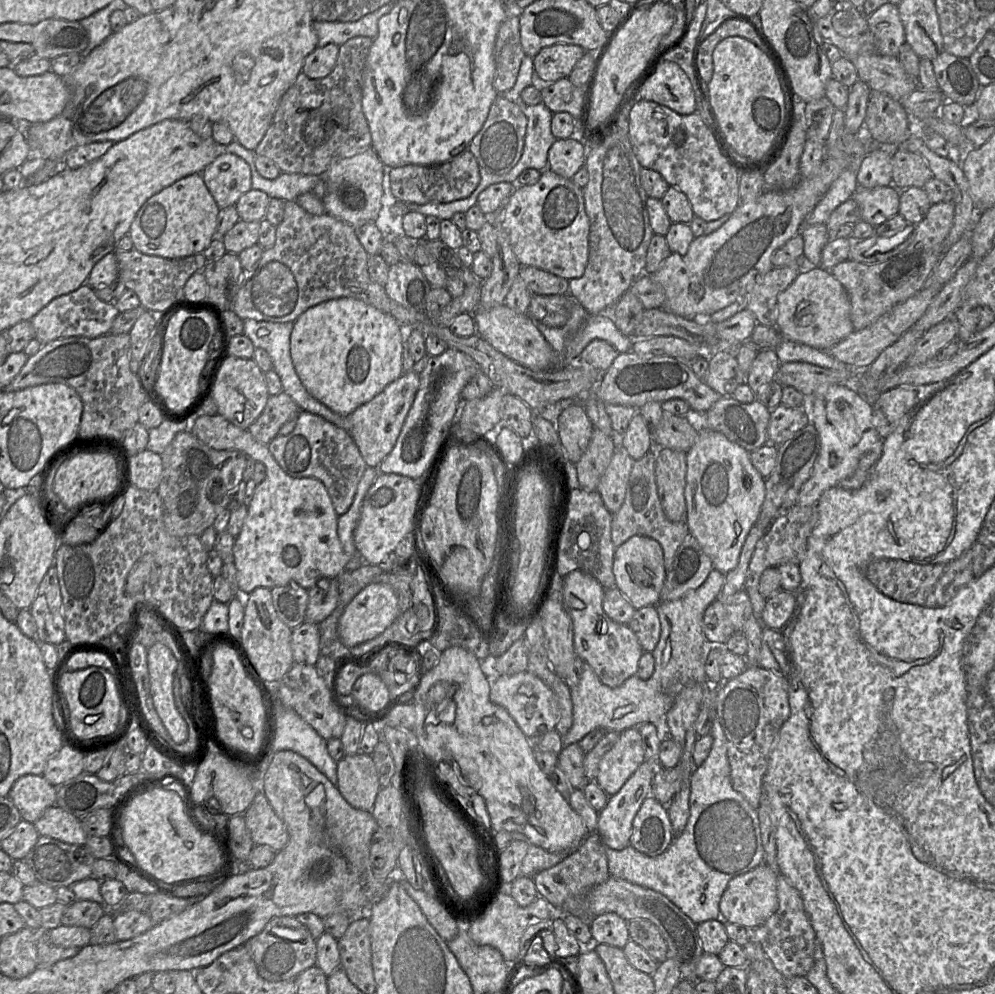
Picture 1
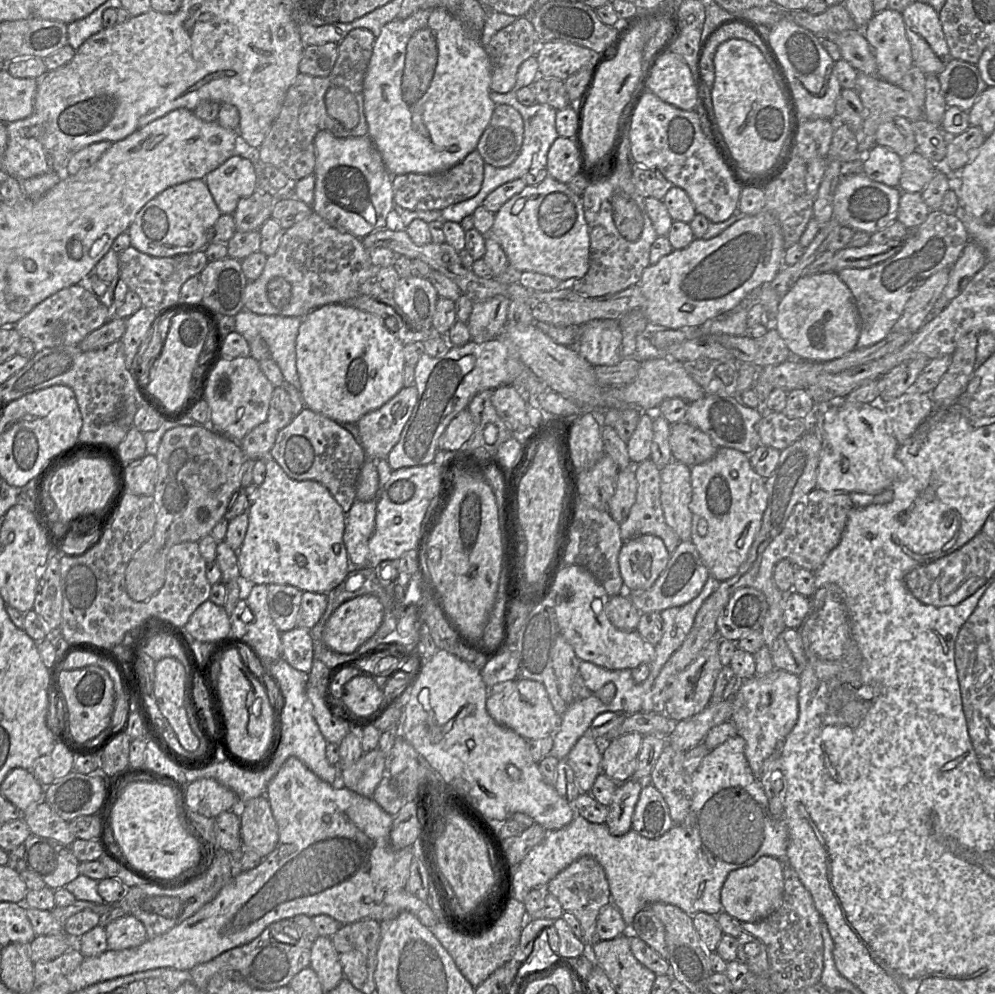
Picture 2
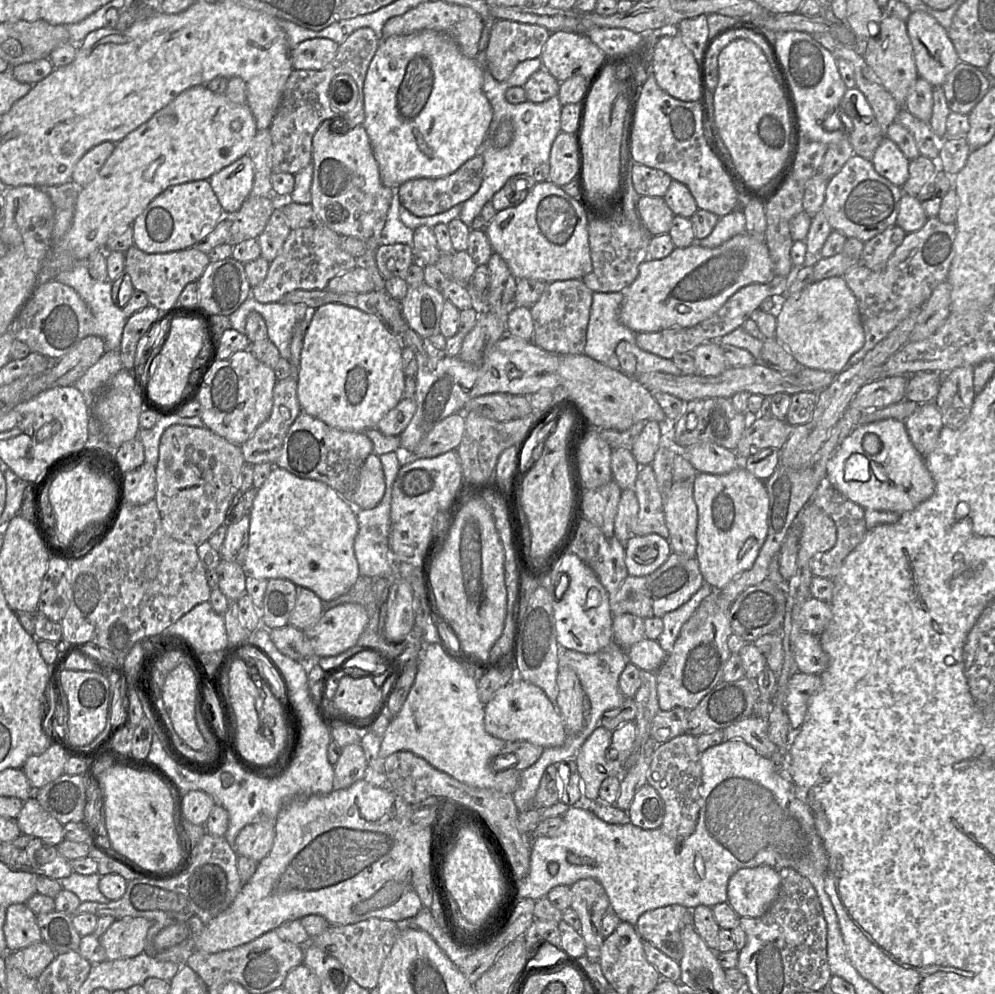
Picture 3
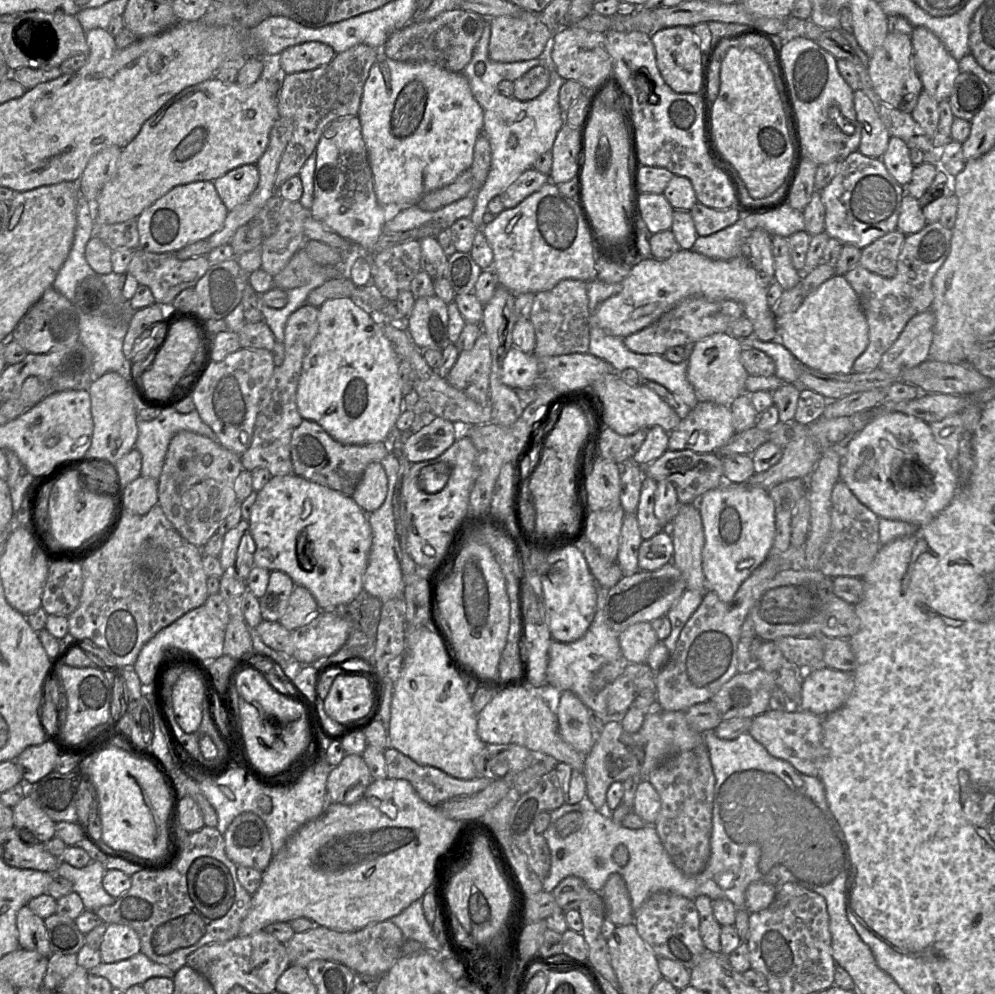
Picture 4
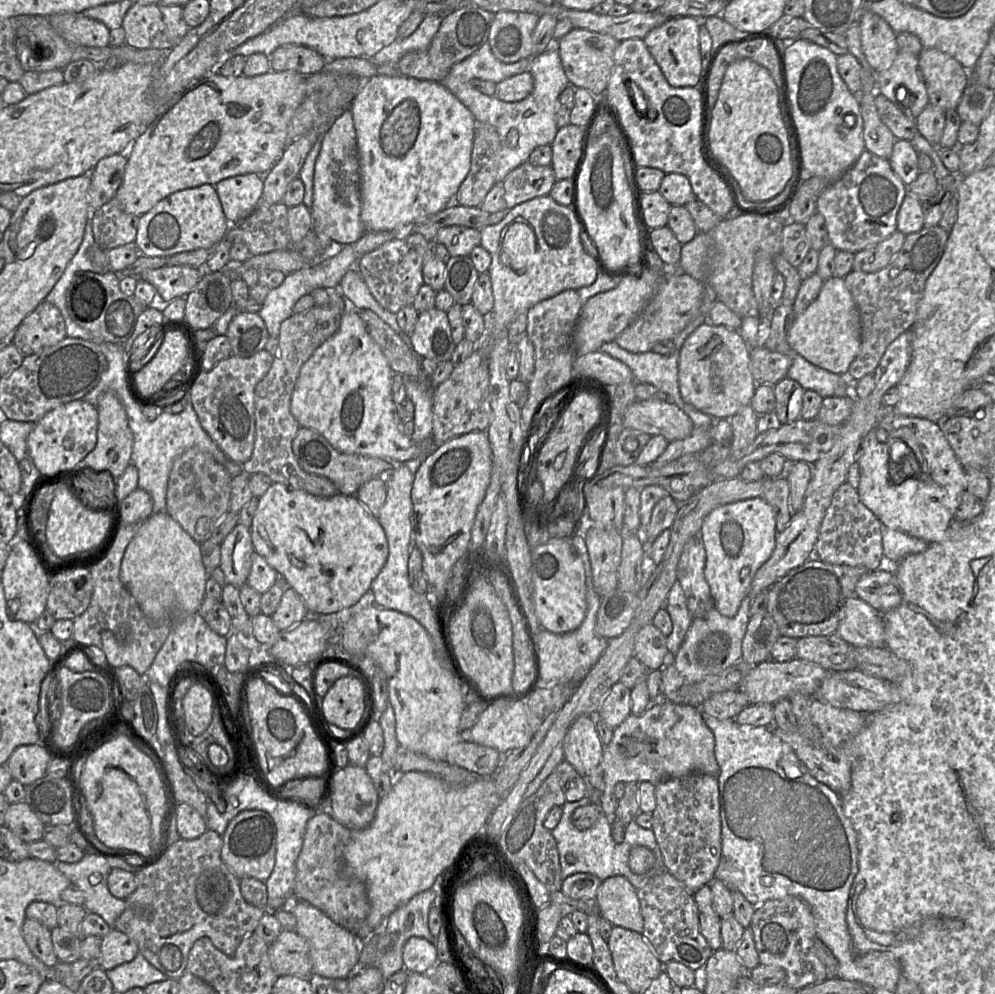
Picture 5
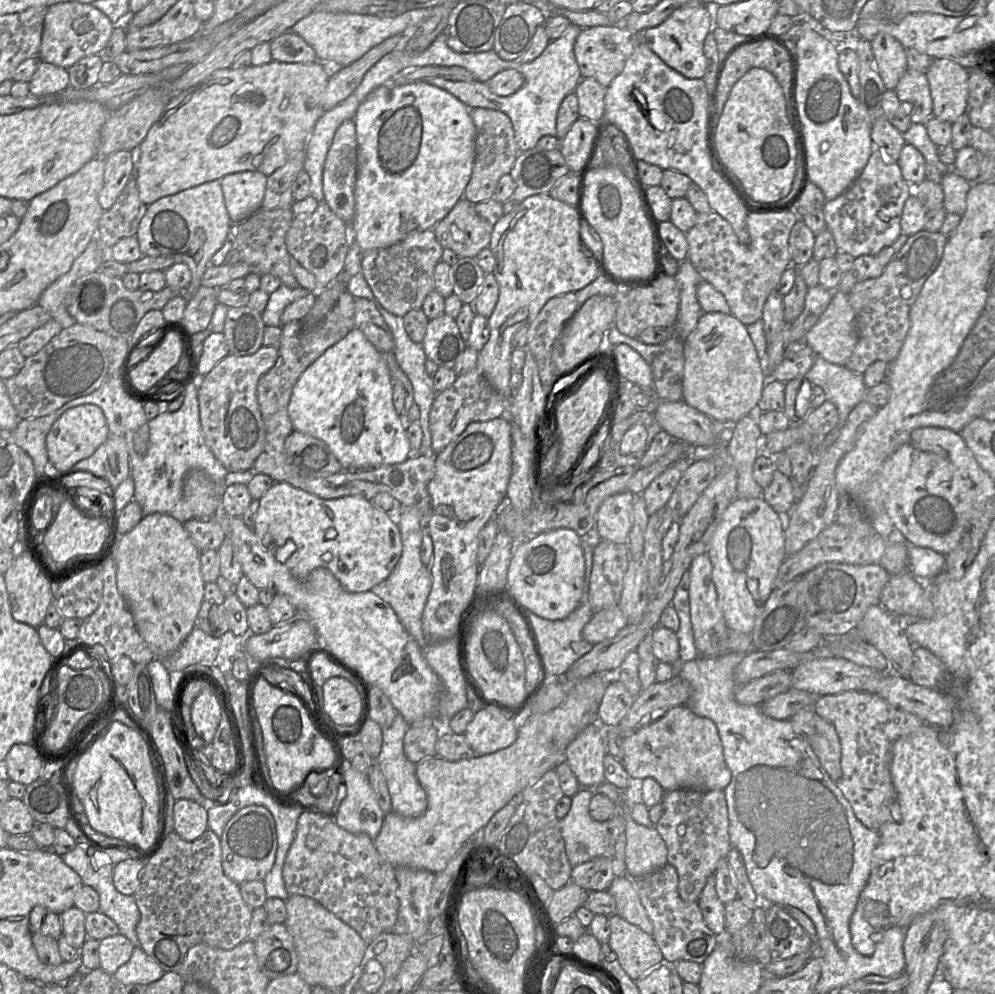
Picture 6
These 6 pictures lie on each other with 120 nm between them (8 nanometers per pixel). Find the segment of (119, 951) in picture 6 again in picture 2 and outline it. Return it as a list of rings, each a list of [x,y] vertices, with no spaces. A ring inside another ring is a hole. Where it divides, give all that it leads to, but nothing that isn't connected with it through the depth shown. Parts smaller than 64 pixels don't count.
[[[131,914],[110,922],[105,930],[109,950],[137,947],[148,940],[144,924]]]

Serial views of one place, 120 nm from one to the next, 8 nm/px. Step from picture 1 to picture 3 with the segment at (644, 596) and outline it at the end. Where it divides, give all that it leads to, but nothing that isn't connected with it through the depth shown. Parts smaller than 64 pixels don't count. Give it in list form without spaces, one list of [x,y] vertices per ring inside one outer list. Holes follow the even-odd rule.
[[[657,534],[629,538],[624,558],[628,575],[640,577],[655,572],[671,553],[669,540]]]

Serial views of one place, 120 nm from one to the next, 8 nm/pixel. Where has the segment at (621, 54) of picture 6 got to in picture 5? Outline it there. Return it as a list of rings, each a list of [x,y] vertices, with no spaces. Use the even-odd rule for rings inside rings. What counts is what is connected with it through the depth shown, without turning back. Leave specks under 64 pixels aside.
[[[573,28],[556,41],[561,63],[569,83],[575,88],[584,88],[595,97],[606,92],[608,79],[614,66],[614,51],[620,41],[609,34],[587,29]]]

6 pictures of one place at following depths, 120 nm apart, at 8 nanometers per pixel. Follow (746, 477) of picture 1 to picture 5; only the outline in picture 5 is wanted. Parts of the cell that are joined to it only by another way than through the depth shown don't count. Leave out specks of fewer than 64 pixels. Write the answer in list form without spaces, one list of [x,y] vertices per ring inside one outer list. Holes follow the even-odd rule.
[[[762,497],[719,506],[704,519],[700,532],[706,550],[704,573],[715,608],[723,616],[736,616],[756,572],[769,560],[776,547],[776,535],[773,509]]]

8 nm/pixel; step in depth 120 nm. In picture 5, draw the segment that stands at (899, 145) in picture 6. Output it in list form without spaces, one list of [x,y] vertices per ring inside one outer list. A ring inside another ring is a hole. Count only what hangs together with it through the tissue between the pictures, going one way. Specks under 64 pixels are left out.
[[[863,92],[858,96],[864,123],[863,139],[867,151],[889,160],[897,139],[878,114],[875,105],[876,94],[878,93]]]

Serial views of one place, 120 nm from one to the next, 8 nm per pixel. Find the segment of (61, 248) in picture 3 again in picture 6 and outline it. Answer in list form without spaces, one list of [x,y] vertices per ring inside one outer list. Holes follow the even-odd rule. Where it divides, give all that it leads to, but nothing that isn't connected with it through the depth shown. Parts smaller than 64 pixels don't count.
[[[272,60],[269,63],[260,66],[250,65],[240,69],[232,69],[231,67],[219,69],[193,87],[175,94],[166,106],[161,117],[149,129],[145,139],[139,146],[141,148],[141,154],[136,171],[136,182],[141,201],[149,206],[165,196],[177,194],[183,190],[209,181],[221,180],[225,175],[236,172],[257,171],[266,176],[270,176],[298,151],[306,149],[307,140],[309,139],[311,132],[317,121],[325,113],[322,106],[322,97],[331,75],[333,74],[331,74],[330,65],[321,61],[301,64],[282,63]]]

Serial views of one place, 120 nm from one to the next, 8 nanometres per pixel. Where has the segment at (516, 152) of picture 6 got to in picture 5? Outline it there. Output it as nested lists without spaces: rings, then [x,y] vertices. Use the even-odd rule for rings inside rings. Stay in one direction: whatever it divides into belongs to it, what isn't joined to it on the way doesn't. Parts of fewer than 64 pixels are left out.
[[[478,123],[475,130],[470,170],[455,195],[456,205],[480,207],[496,183],[501,142],[496,129]]]

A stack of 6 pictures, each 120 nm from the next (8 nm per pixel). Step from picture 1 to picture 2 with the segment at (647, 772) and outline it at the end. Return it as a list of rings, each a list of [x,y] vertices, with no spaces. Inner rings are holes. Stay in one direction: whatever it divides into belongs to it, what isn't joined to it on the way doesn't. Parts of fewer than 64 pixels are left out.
[[[629,779],[617,786],[605,822],[611,835],[622,836],[631,830],[633,812],[643,785]]]

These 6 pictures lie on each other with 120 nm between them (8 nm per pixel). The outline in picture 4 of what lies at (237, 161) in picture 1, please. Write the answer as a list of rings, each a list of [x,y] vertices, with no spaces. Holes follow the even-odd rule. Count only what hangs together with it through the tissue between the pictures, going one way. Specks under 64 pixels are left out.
[[[255,164],[239,166],[213,181],[228,212],[245,203],[256,189],[259,171]]]

